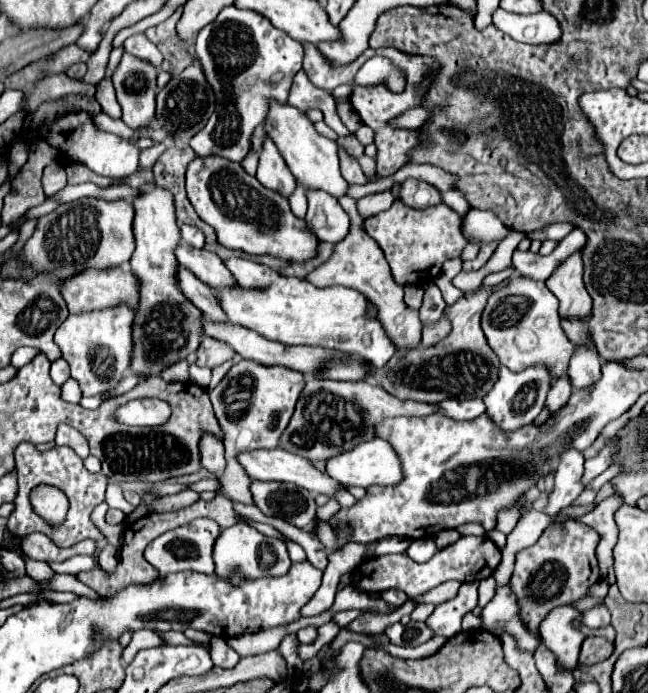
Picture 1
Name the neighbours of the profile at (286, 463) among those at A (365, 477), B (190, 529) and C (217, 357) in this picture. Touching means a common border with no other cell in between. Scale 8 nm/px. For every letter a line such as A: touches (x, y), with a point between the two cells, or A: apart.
A: touches (336, 479)
B: apart
C: apart

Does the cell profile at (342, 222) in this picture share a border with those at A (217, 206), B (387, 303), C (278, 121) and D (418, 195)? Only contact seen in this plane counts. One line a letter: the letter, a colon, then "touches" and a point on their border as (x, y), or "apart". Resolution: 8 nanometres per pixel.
A: touches (311, 230)
B: touches (348, 218)
C: touches (323, 190)
D: apart

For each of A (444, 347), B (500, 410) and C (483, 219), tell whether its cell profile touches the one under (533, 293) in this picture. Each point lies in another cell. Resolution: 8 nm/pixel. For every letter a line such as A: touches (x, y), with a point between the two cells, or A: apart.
A: touches (484, 333)
B: touches (529, 366)
C: apart

